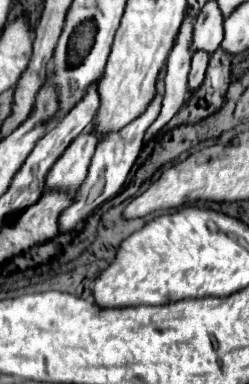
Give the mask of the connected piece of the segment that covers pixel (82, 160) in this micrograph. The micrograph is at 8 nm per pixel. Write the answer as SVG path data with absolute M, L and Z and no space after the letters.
M92 132L80 134L56 160L46 176L46 190L48 192L76 192L80 188L90 158L98 146L98 138Z

